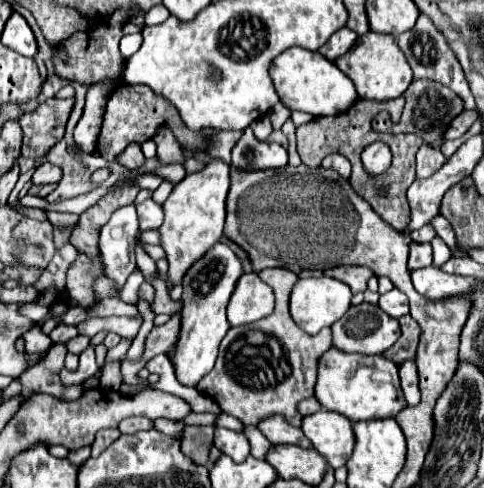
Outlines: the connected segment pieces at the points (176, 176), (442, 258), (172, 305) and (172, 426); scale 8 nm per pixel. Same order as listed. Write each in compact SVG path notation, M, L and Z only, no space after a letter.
M164 165L164 167L156 167L156 169L152 169L150 173L162 177L162 179L166 179L166 181L170 181L172 185L180 183L180 181L184 179L184 175L186 175L186 171L184 171L182 165Z
M438 237L438 239L434 239L432 241L432 247L434 247L434 267L442 267L450 257L452 257L452 253L450 253L450 249L448 249L448 245Z
M154 279L154 281L150 281L150 285L154 287L154 301L150 303L150 309L154 311L154 315L180 313L180 301L170 299L164 279Z
M160 419L160 421L154 421L154 425L156 425L156 429L158 431L162 431L162 433L166 433L166 435L174 435L174 437L178 437L178 433L184 429L184 423L172 423L172 421L166 421L166 419Z

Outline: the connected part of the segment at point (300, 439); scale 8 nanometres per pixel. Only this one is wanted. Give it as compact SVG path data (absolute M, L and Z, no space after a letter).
M274 415L274 417L260 421L258 429L274 445L276 443L290 443L290 445L298 445L298 447L304 447L304 449L312 447L312 443L306 439L306 435L298 427L288 425L282 415Z

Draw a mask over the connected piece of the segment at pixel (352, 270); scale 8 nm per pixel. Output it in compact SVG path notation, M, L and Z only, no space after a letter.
M332 267L332 269L326 269L324 275L328 277L334 277L334 279L340 279L342 283L350 285L350 289L354 293L358 291L366 291L366 283L368 279L374 275L368 267Z

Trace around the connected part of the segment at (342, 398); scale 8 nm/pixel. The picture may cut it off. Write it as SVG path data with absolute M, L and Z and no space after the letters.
M330 347L318 359L318 381L314 387L314 397L320 401L324 409L346 415L350 421L394 417L398 411L406 407L400 395L396 363L388 361L384 355L346 353L336 347Z

